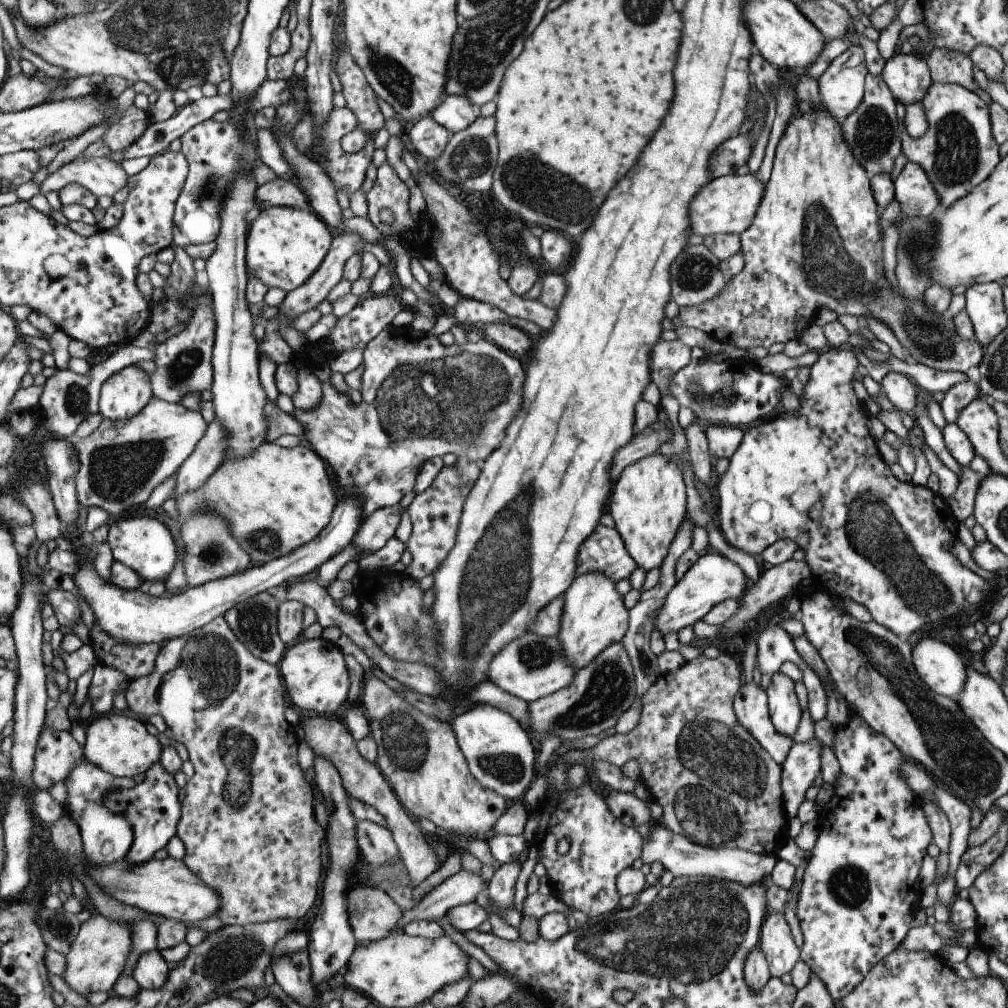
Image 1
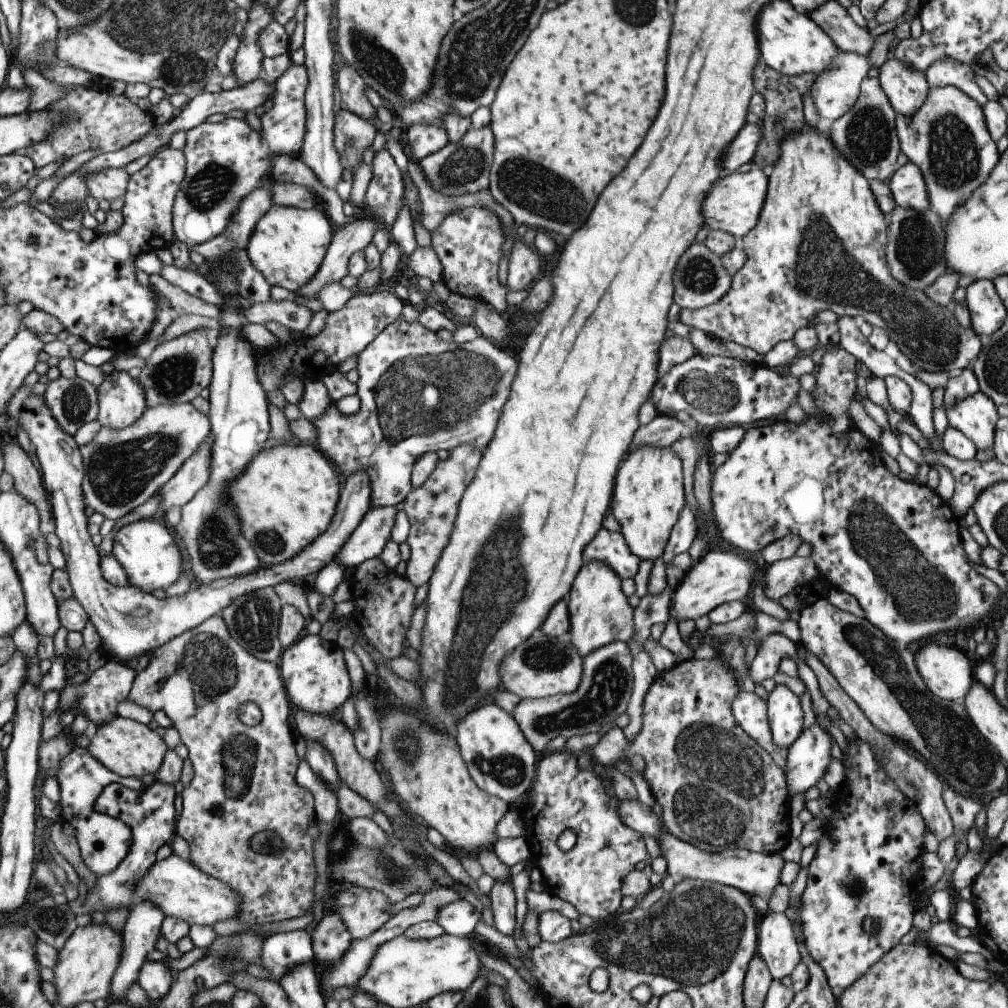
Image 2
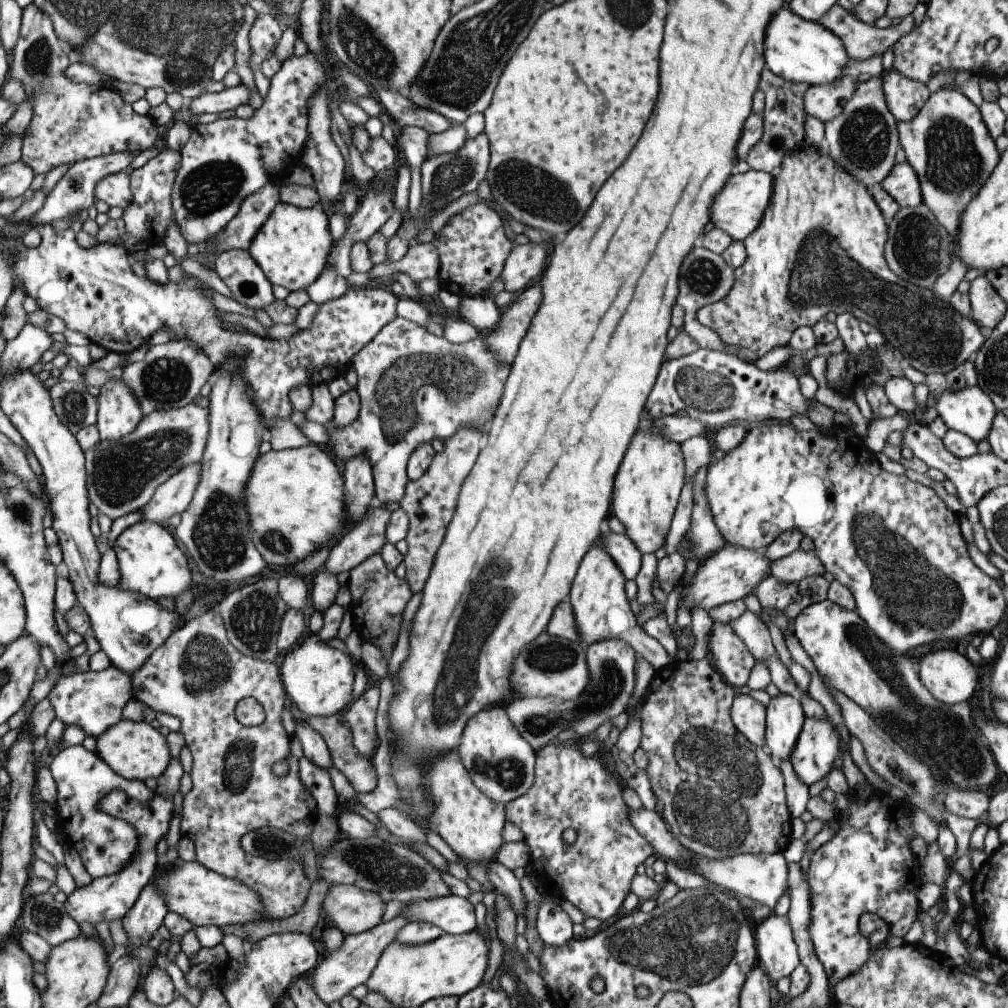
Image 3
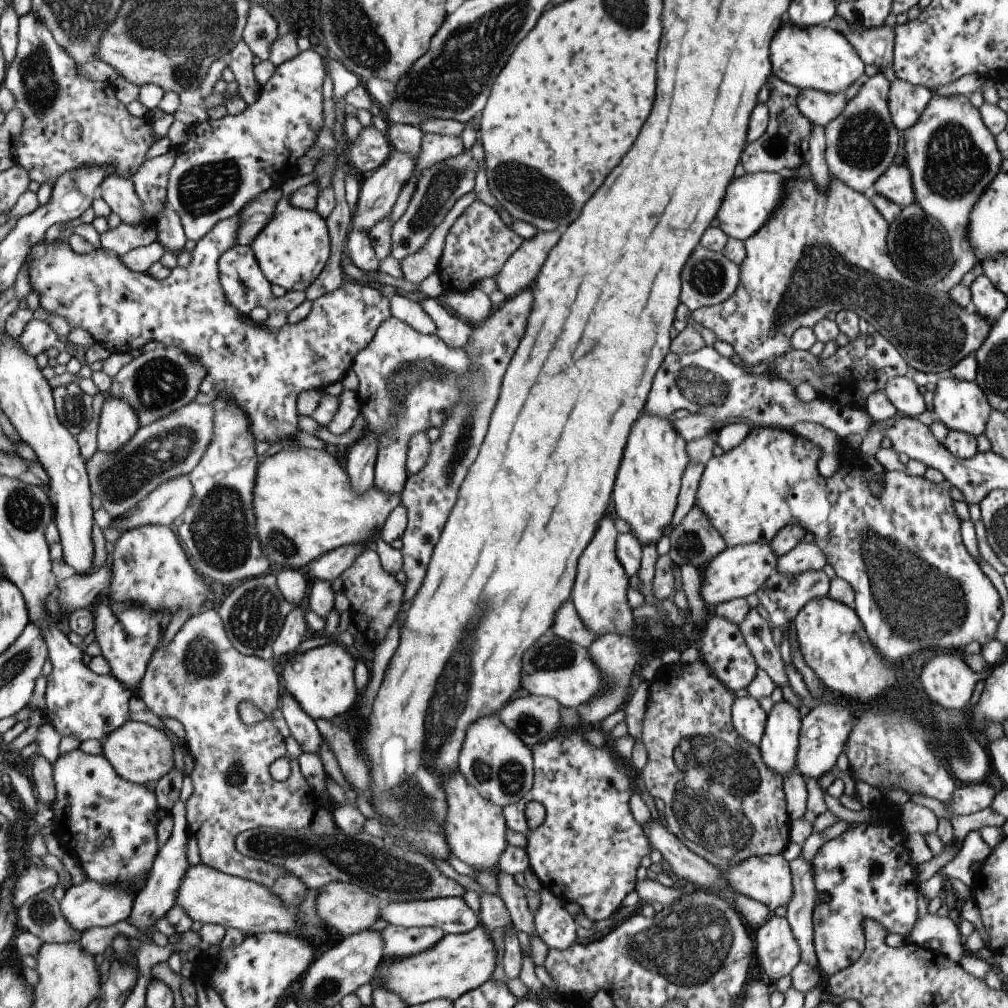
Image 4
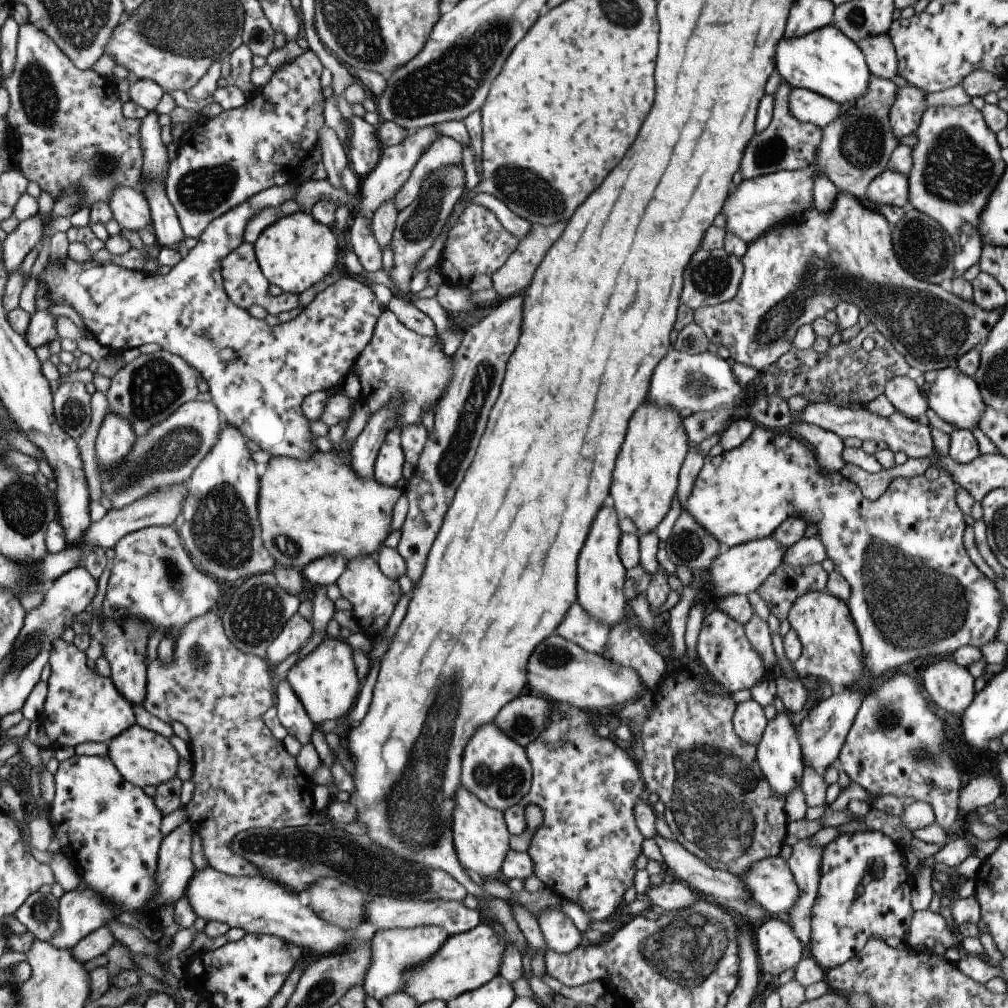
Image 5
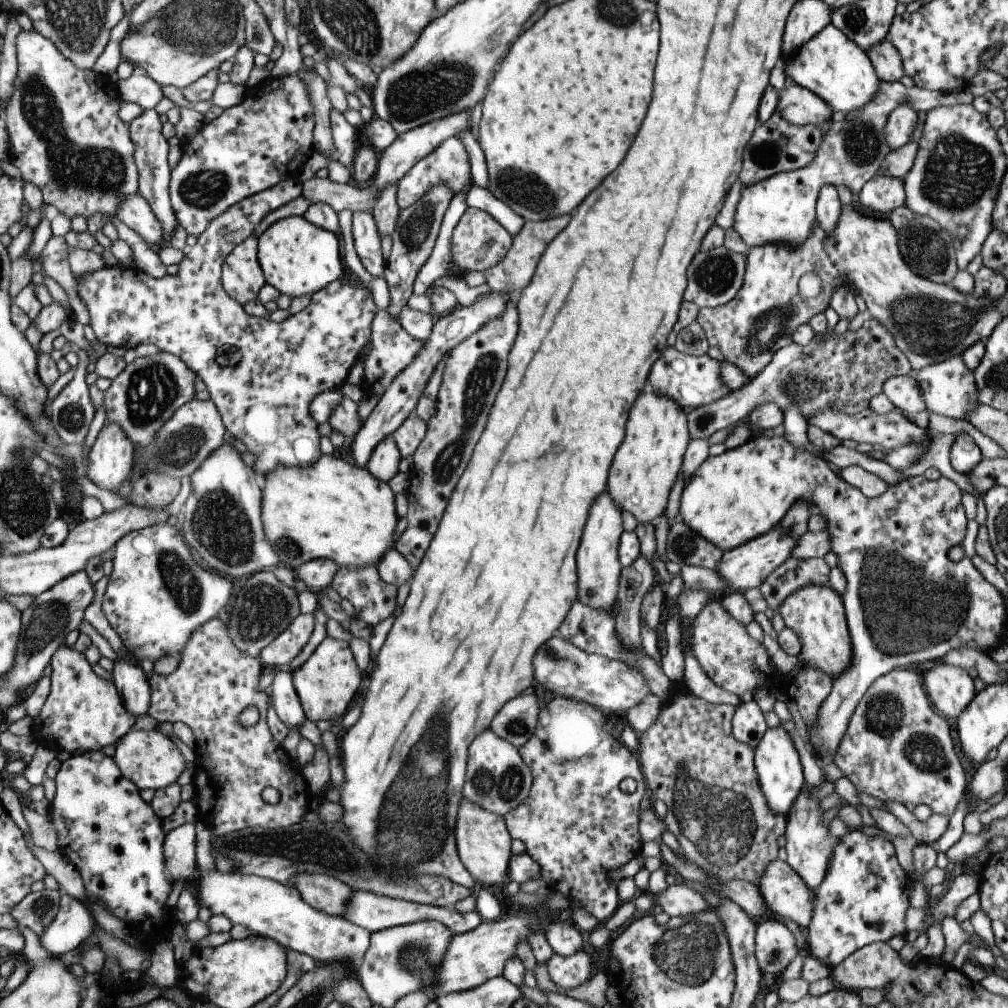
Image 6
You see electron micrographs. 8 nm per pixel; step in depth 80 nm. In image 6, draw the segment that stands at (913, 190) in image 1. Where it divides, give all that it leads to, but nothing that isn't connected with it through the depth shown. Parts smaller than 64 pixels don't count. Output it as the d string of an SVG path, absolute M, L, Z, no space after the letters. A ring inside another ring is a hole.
M876 174L865 182L855 199L863 208L869 208L867 212L870 210L879 217L885 217L893 209L904 206L903 185L900 178Z

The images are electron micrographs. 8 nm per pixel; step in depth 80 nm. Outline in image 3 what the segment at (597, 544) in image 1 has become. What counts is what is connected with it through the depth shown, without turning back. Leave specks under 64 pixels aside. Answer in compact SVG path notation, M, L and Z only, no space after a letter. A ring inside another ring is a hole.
M606 529L603 531L605 550L609 552L609 558L621 572L625 581L633 581L640 568L639 550L633 546L633 542L625 534L613 534Z

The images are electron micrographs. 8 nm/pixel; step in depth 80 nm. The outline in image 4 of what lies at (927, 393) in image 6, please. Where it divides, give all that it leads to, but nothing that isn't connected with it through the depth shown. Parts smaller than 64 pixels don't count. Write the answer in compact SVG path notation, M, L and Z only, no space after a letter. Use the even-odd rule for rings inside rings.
M939 374L931 409L949 431L961 431L971 436L984 434L991 407L975 382L958 381Z

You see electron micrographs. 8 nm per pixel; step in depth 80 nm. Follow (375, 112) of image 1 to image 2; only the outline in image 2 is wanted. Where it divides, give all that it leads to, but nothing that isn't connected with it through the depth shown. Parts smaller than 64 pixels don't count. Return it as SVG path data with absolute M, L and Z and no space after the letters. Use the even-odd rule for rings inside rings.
M343 64L339 65L335 76L337 77L337 88L339 88L341 102L347 106L347 111L365 121L375 118L375 110L365 97L366 87L359 74L351 66Z

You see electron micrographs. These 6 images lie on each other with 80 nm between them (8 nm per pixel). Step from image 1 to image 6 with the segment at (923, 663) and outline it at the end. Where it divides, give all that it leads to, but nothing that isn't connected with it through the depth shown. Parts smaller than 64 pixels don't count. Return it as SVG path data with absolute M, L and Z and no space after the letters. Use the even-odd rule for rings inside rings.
M943 662L923 674L922 685L930 704L946 719L956 719L976 693L965 669Z

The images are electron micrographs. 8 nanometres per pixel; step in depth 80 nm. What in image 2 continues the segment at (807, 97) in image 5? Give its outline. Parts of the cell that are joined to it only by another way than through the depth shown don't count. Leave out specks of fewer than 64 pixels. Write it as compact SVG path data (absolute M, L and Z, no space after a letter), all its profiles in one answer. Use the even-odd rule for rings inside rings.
M896 22L880 30L880 33L875 37L874 48L871 49L868 56L859 56L855 52L839 51L837 58L833 58L833 62L829 64L829 68L817 76L809 90L821 119L833 122L854 105L855 99L859 96L861 80L867 77L868 70L872 67L879 69L886 62L889 44L894 39L892 28L895 24Z

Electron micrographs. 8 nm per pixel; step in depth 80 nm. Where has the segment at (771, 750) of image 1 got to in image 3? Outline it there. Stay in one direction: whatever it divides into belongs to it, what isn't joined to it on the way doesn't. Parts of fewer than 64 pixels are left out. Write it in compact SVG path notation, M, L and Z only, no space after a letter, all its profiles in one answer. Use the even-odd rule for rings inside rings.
M737 694L730 707L730 720L744 738L765 749L766 709L757 700ZM787 759L775 762L775 766L783 776L788 814L791 818L799 817L806 810L806 803L810 798L808 796L808 787L804 786L799 778L795 776Z

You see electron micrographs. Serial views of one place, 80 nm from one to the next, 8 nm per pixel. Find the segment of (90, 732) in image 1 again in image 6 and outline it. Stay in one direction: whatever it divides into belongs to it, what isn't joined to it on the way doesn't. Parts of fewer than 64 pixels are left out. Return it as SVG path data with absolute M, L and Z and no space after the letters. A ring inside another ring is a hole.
M129 729L114 745L114 753L111 758L116 761L120 773L126 779L130 779L138 790L143 788L157 790L175 783L184 765L183 757L177 750L176 744L159 730Z

